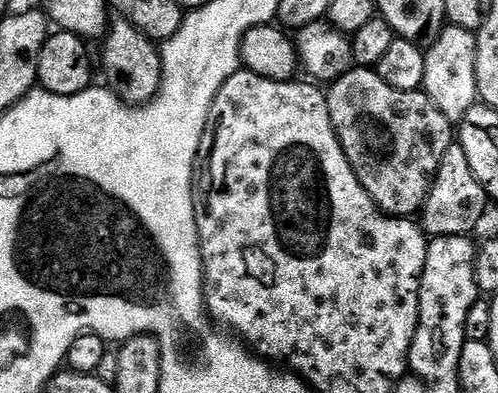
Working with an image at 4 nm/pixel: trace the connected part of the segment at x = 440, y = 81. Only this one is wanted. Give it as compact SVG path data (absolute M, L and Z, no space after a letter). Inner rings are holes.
M447 25L442 34L426 50L426 67L422 81L426 95L458 124L479 101L478 92L478 40L475 31Z

